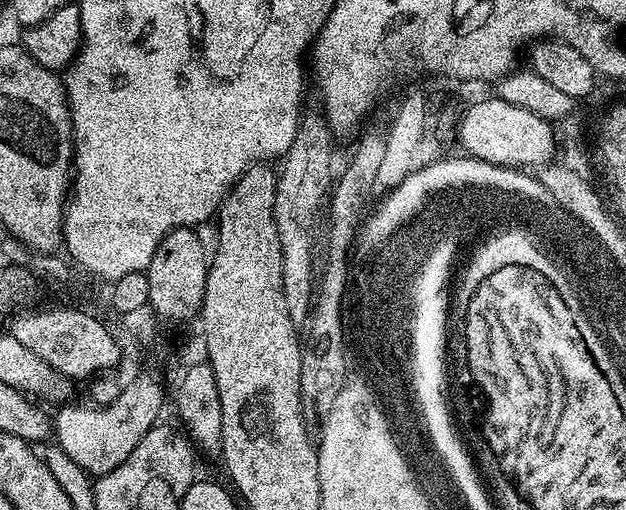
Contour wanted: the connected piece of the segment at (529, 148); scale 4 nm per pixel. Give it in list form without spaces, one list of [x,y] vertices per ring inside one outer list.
[[[496,97],[481,99],[478,103],[473,103],[469,108],[464,108],[460,116],[460,122],[455,130],[456,138],[461,138],[461,147],[466,156],[474,159],[482,159],[488,163],[493,163],[497,167],[534,169],[540,168],[542,164],[548,164],[554,157],[553,150],[558,150],[559,143],[555,138],[555,127],[552,122],[535,113],[531,109],[519,109],[519,105],[507,105],[507,101]]]

